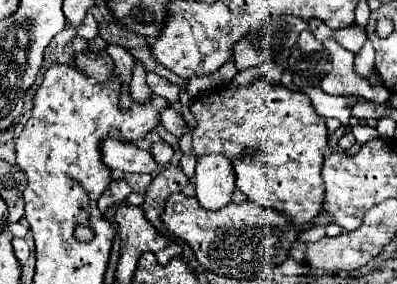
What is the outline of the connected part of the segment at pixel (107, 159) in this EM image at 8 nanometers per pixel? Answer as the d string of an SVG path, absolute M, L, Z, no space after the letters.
M105 138L101 142L103 164L113 172L147 172L151 174L157 168L157 162L147 150L137 148L137 144L127 144L119 140Z

